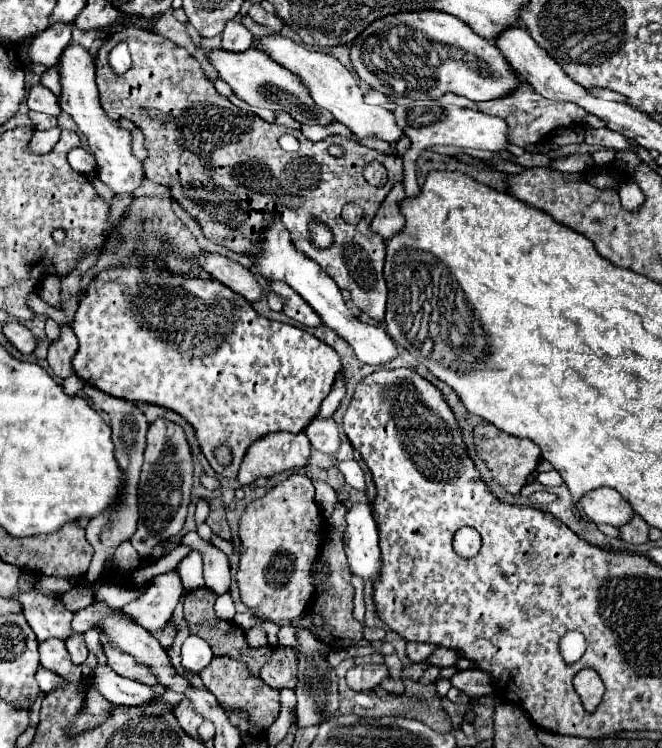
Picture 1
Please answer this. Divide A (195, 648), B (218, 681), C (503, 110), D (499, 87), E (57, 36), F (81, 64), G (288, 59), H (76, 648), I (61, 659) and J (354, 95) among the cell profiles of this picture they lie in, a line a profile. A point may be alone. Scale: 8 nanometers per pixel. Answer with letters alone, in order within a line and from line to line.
A
B
C
D
E
F
G J
H
I

